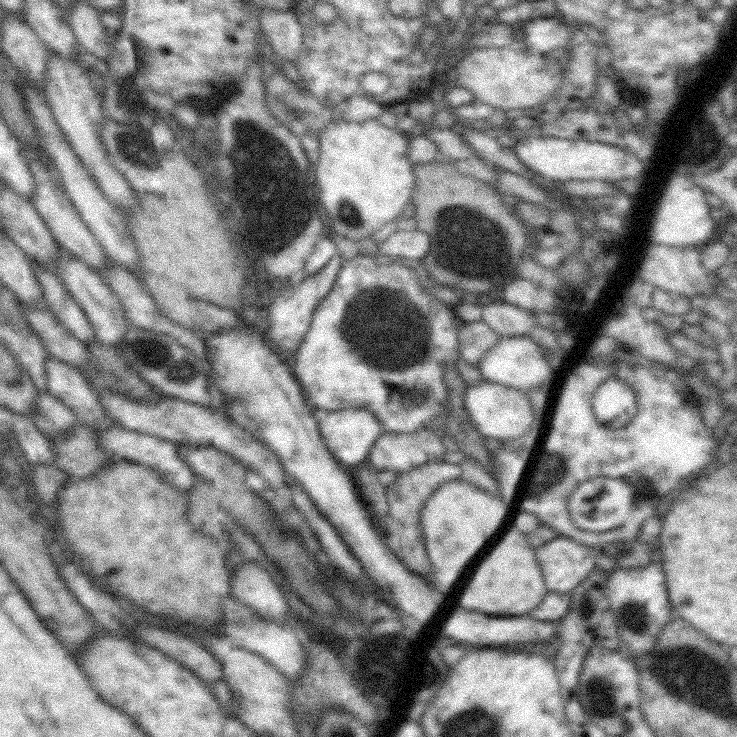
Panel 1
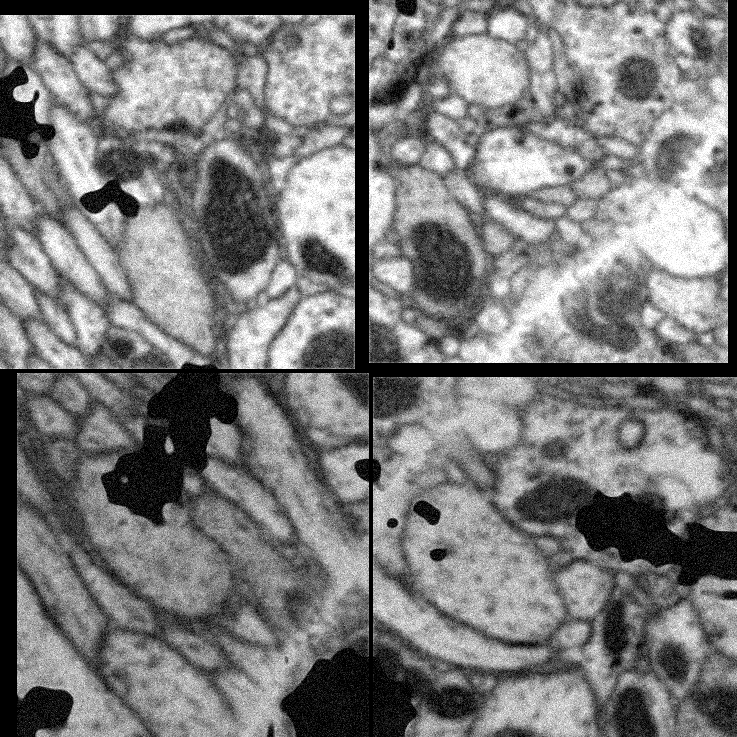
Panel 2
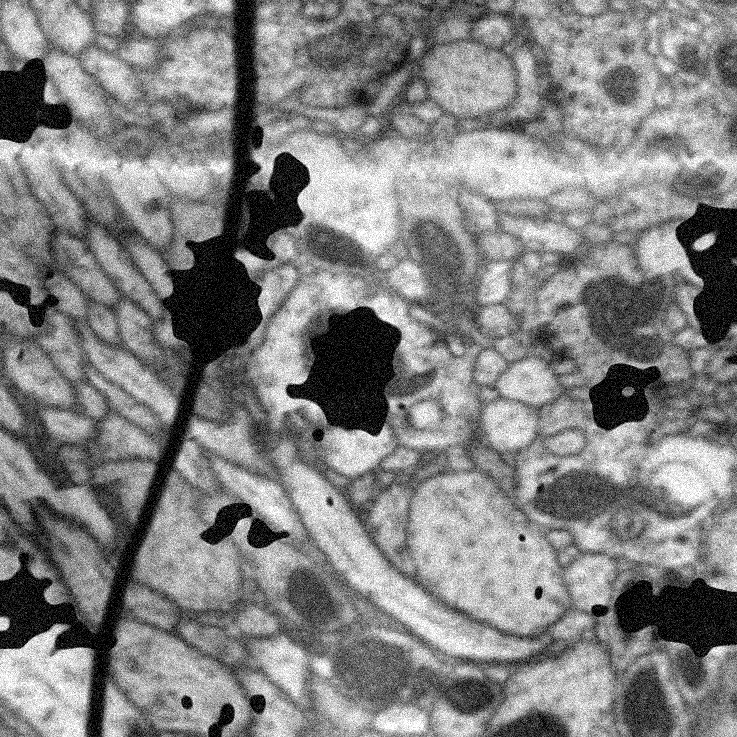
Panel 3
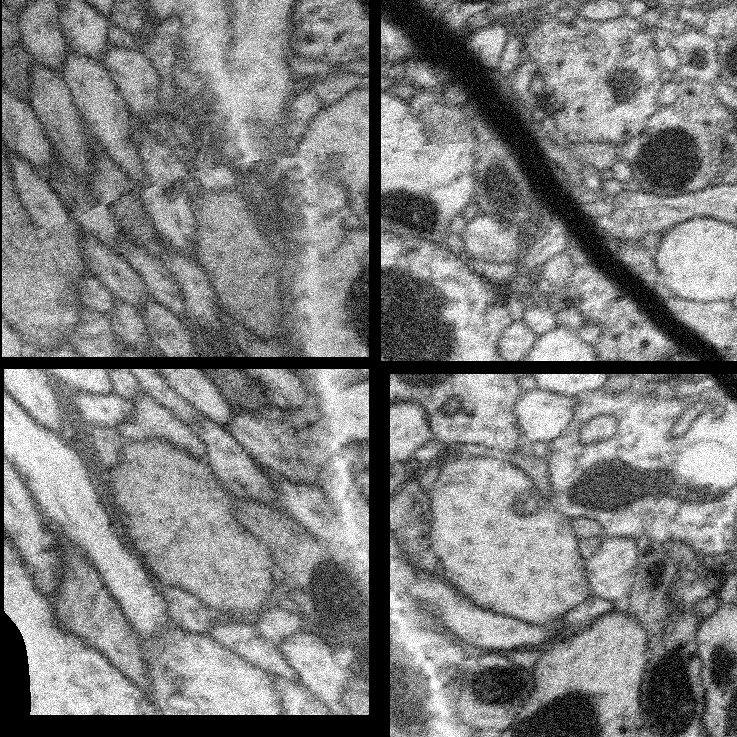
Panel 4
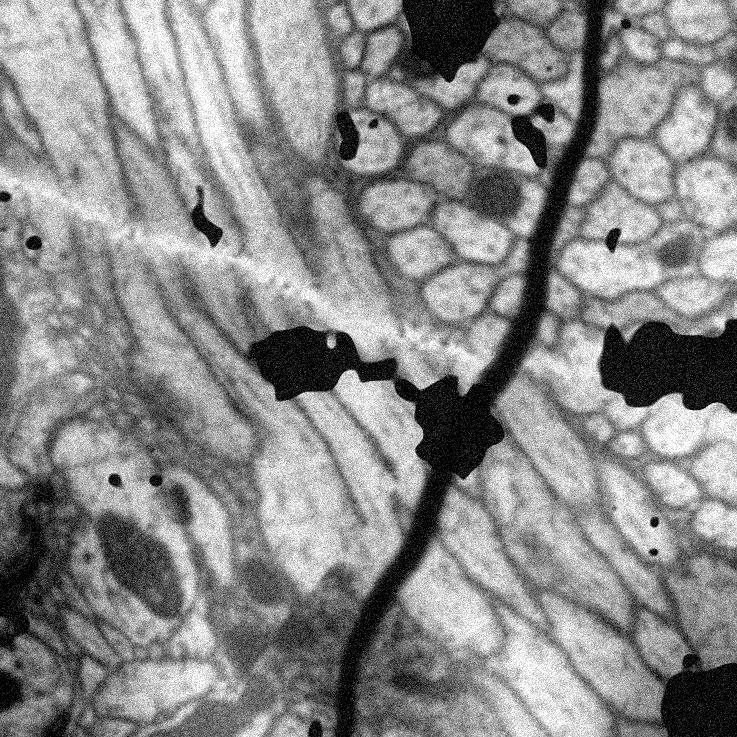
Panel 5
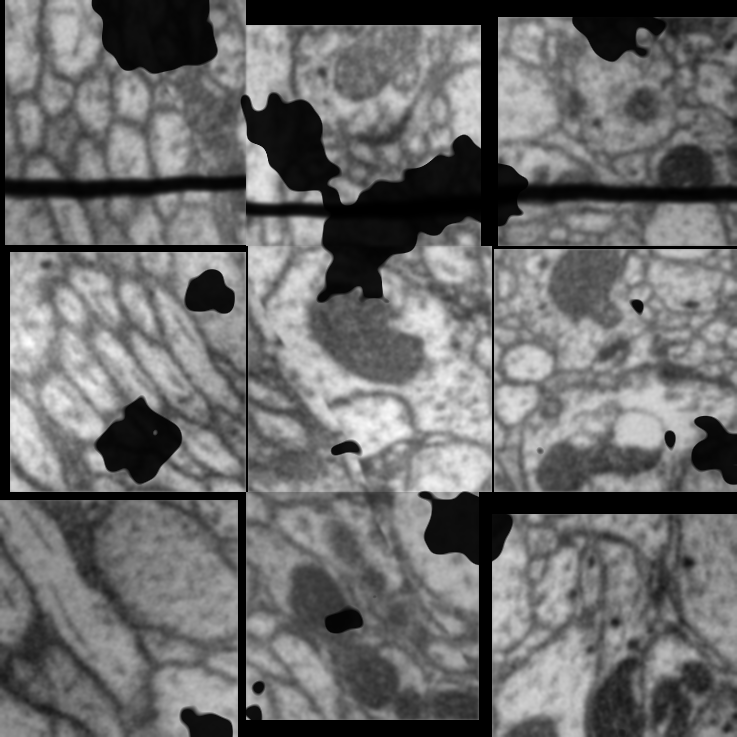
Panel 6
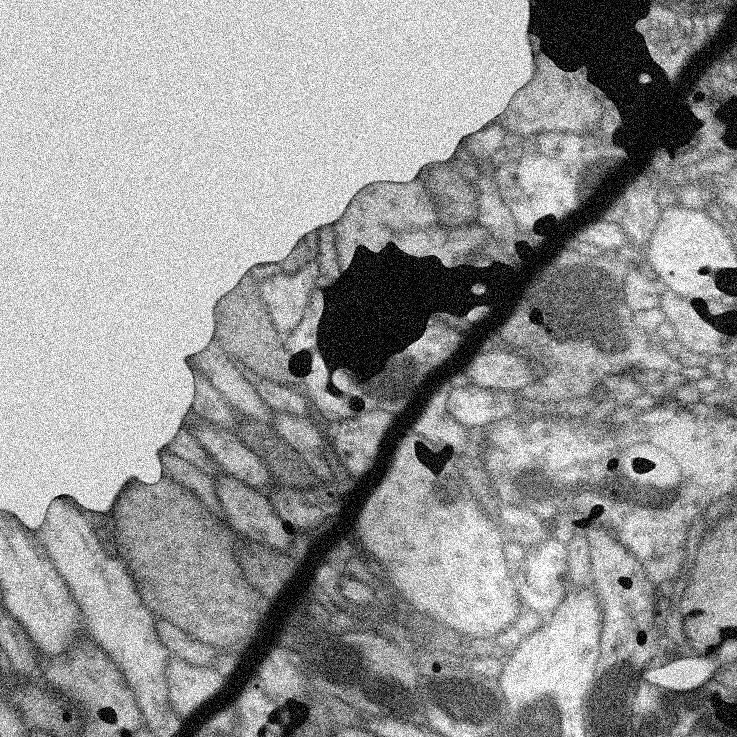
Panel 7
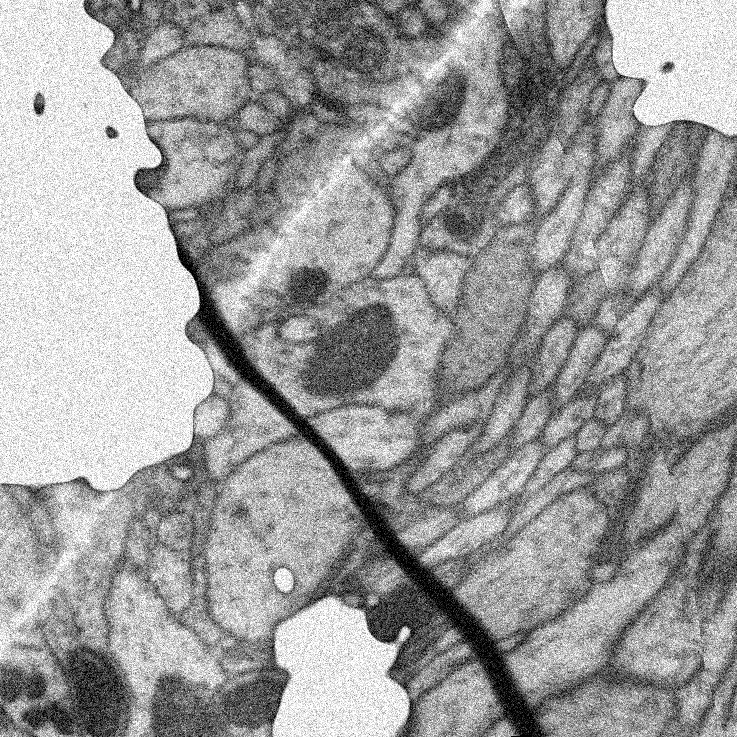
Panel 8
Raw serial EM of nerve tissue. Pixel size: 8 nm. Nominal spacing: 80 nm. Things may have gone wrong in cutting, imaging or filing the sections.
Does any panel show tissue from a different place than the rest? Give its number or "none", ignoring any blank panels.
5

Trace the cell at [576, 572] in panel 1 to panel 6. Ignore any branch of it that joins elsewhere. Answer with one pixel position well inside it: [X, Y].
[557, 596]

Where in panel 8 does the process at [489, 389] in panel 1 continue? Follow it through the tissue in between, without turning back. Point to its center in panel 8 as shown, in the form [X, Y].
[201, 414]

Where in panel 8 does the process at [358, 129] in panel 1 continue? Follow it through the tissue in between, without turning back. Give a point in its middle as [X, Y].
[333, 238]

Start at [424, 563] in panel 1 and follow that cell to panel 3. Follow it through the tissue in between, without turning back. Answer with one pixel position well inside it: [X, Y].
[386, 523]

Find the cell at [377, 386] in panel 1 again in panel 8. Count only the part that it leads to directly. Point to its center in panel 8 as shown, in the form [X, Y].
[381, 330]

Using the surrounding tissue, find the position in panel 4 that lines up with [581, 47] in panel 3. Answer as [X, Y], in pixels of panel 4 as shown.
[578, 50]

